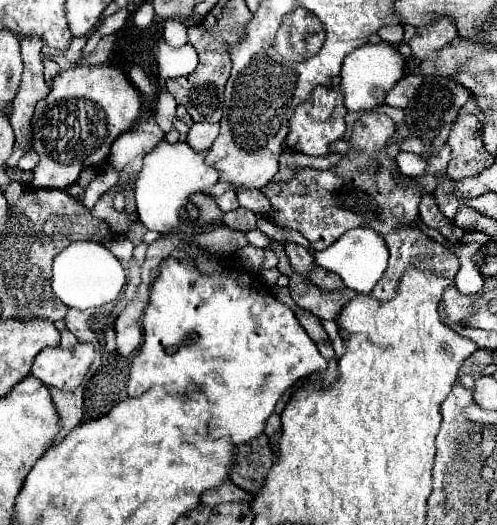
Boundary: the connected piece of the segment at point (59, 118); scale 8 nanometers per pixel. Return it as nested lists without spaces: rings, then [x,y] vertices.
[[[77,64],[65,72],[61,72],[51,86],[47,98],[43,98],[33,114],[33,150],[41,156],[41,162],[33,170],[33,186],[35,188],[61,188],[65,190],[73,182],[77,182],[79,174],[91,166],[101,164],[109,156],[109,148],[117,136],[131,130],[141,112],[141,94],[139,90],[125,78],[119,68],[113,66],[91,66]]]

